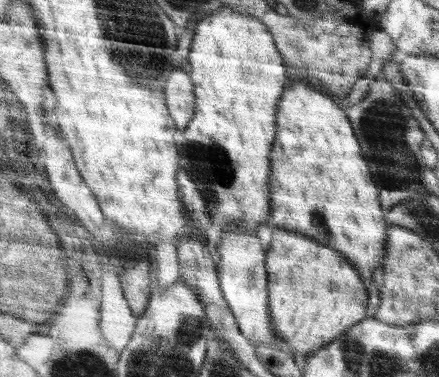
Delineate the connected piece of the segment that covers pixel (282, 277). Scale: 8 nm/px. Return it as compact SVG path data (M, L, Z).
M276 228L268 251L269 314L277 336L293 357L309 356L342 336L365 317L369 295L361 274L339 250L317 240Z

